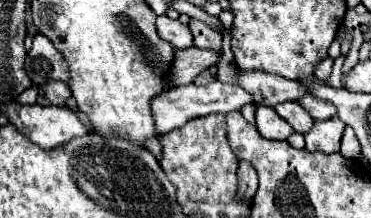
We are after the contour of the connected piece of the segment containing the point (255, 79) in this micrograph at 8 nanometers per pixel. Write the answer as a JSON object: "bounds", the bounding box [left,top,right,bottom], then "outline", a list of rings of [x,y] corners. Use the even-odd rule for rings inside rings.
{"bounds":[236,69,306,107],"outline":[[[238,69],[236,83],[254,97],[254,103],[266,105],[266,107],[274,107],[276,103],[282,103],[282,101],[296,101],[306,93],[300,81],[290,81],[290,79],[284,79],[282,75],[274,75],[266,71]]]}

